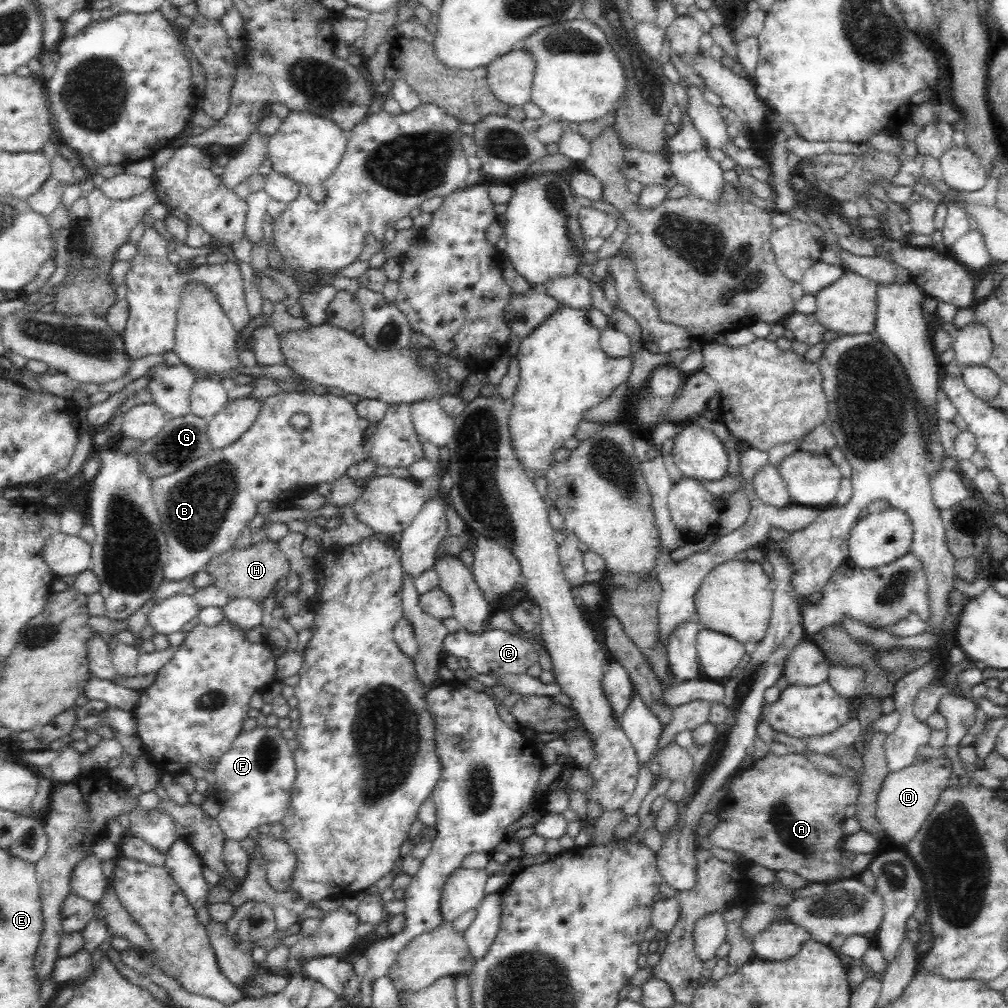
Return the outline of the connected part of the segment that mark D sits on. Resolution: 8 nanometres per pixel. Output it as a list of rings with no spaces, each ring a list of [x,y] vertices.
[[[947,757],[929,758],[920,766],[912,764],[902,770],[889,772],[880,789],[875,812],[887,838],[901,845],[910,842],[926,822],[944,789],[948,788],[952,773],[952,763]]]

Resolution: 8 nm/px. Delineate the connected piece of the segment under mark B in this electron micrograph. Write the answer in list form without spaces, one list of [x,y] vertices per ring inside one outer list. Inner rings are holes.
[[[280,391],[277,395],[263,399],[258,418],[239,440],[225,448],[210,451],[177,472],[154,479],[152,495],[169,548],[163,567],[164,579],[180,581],[192,577],[205,570],[215,556],[232,549],[242,528],[255,518],[258,504],[263,501],[288,502],[314,490],[320,483],[331,485],[360,460],[372,459],[376,461],[376,465],[392,470],[397,467],[409,468],[425,456],[419,434],[412,424],[410,403],[389,405],[384,418],[379,422],[378,432],[370,437],[365,437],[365,431],[369,428],[368,421],[358,417],[354,406],[344,397],[331,393],[318,395]],[[298,413],[310,417],[308,428],[296,430],[292,427],[290,418]]]

